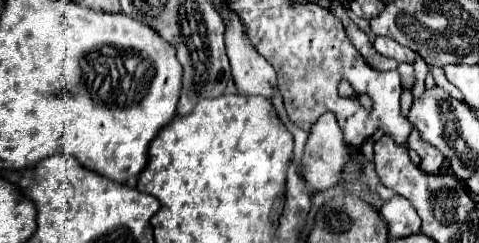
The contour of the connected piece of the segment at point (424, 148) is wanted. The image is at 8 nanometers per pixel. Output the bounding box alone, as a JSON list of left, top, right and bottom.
[408,129,444,175]

